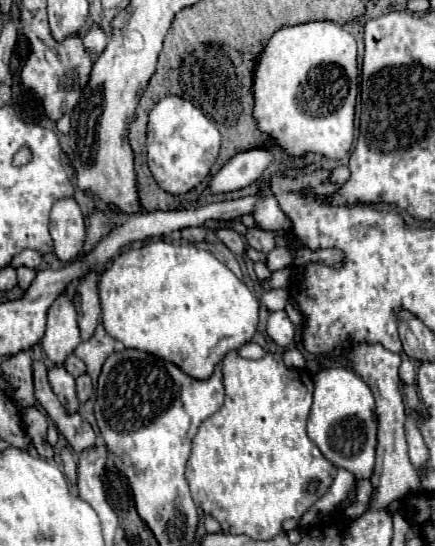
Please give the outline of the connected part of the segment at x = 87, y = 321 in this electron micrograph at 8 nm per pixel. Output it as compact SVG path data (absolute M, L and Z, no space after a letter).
M89 274L89 278L83 278L77 286L77 298L79 298L79 330L81 338L91 338L93 330L99 322L99 294L97 294L97 280L99 274Z

